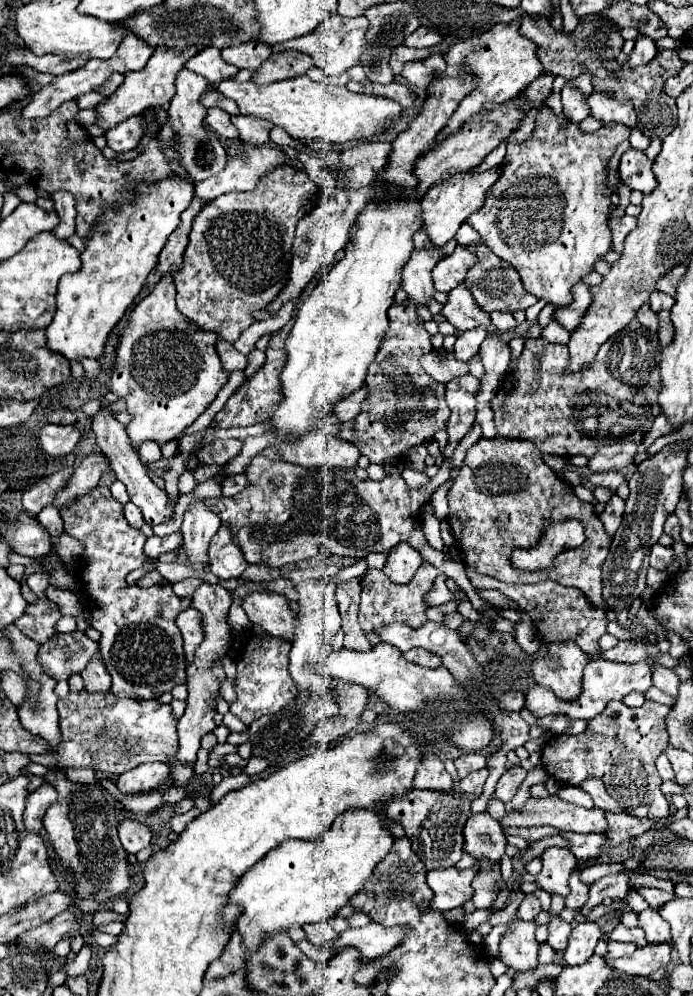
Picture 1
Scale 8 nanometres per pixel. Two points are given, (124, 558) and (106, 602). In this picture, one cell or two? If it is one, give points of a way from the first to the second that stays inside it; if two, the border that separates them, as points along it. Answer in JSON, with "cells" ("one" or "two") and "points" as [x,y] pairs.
{"cells":"one","points":[[121,573]]}

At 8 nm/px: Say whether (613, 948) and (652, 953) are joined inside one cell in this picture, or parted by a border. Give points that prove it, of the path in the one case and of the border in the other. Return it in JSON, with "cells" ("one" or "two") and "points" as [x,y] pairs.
{"cells":"two","points":[[608,962],[610,962],[612,959],[619,959],[622,957],[633,955],[634,951],[636,951],[636,949],[638,948]]}

